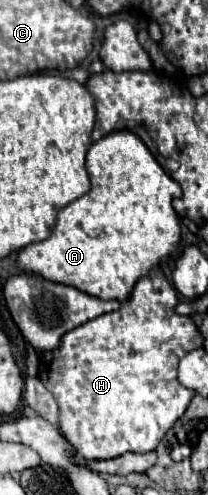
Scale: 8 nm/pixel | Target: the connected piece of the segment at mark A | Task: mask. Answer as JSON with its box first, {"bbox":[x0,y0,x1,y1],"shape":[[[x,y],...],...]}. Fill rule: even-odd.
{"bbox":[17,130,183,302],"shape":[[[117,130],[93,142],[87,152],[87,172],[91,190],[61,208],[51,236],[25,246],[19,252],[17,264],[23,272],[33,272],[45,280],[79,288],[95,298],[127,302],[139,278],[149,276],[153,270],[175,260],[181,246],[181,226],[173,210],[173,200],[183,194],[179,184],[169,178],[141,138],[129,130]]]}

